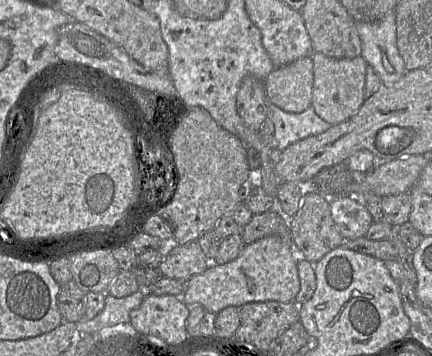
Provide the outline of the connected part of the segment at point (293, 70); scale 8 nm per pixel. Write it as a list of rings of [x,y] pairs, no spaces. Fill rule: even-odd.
[[[302,57],[274,68],[264,81],[268,100],[289,113],[301,113],[312,104],[313,62]]]

